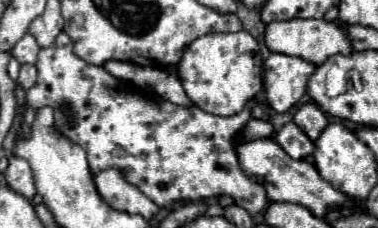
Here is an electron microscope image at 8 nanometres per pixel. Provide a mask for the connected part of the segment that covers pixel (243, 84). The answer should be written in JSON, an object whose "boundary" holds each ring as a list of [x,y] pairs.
{"boundary":[[[246,31],[210,33],[190,43],[176,73],[186,89],[186,95],[202,111],[212,115],[236,115],[262,89],[262,57],[260,47]]]}

